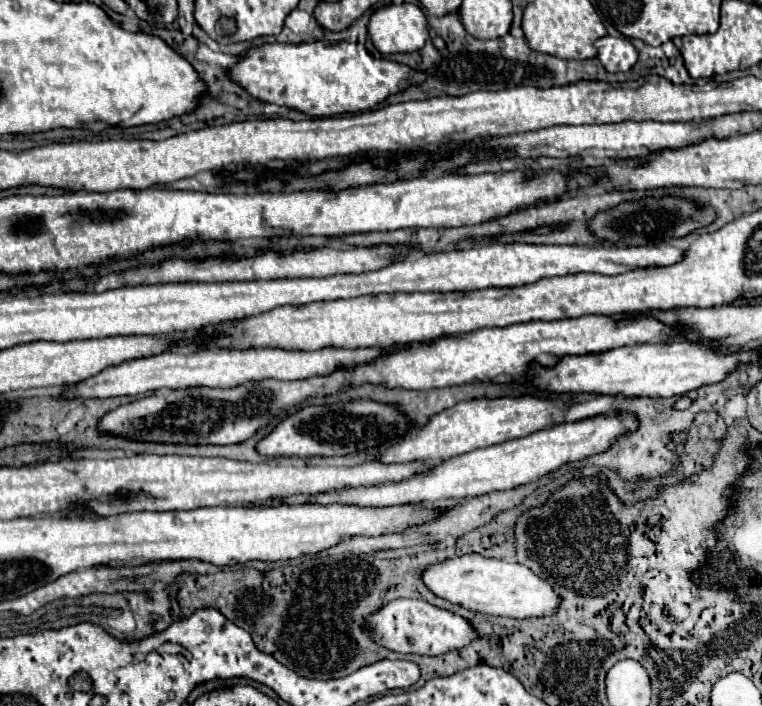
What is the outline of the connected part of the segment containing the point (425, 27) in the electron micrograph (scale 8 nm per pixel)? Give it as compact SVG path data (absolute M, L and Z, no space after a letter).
M389 4L373 12L369 36L381 54L421 50L429 38L429 24L415 4Z

